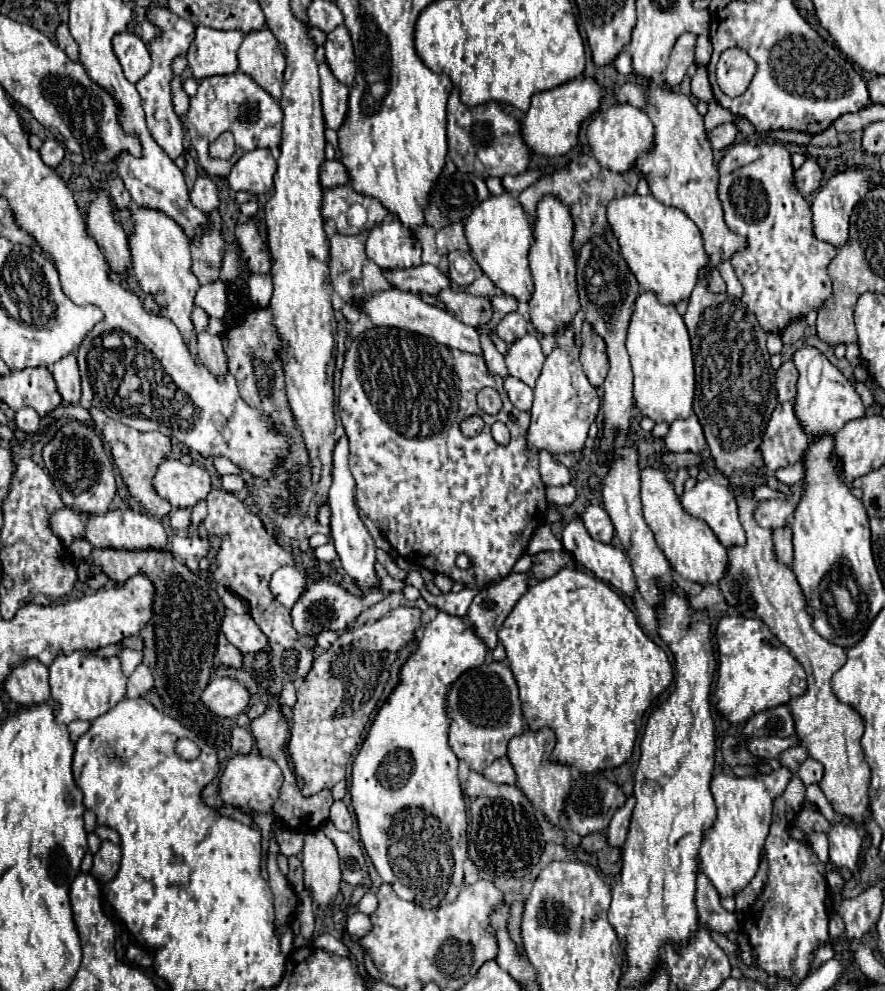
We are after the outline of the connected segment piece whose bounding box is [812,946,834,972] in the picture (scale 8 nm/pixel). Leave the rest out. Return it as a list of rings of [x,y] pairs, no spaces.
[[[820,946],[820,948],[816,950],[814,958],[812,958],[812,972],[814,972],[816,968],[820,968],[824,962],[832,960],[832,958],[834,958],[834,952],[832,952],[832,948],[830,948],[830,946]]]

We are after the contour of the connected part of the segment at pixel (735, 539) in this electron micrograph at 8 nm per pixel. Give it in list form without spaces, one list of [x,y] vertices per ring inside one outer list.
[[[712,478],[696,482],[692,490],[682,494],[682,506],[688,514],[702,518],[722,546],[728,548],[732,544],[744,544],[746,538],[738,520],[736,500],[724,484],[718,484]]]

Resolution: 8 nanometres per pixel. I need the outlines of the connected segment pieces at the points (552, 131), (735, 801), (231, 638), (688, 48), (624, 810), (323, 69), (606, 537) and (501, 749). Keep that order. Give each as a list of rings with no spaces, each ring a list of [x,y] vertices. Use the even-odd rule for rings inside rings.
[[[574,78],[558,88],[546,90],[546,92],[536,92],[532,96],[532,104],[522,118],[522,138],[526,146],[534,154],[544,154],[544,156],[564,156],[572,150],[572,144],[578,142],[578,130],[582,120],[596,112],[600,102],[604,98],[604,90],[596,84],[594,78]]]
[[[786,766],[758,776],[738,778],[718,774],[712,778],[710,790],[718,806],[718,818],[702,836],[700,866],[702,872],[712,880],[720,896],[734,896],[736,890],[742,890],[758,872],[760,852],[772,820],[772,802],[784,792],[790,778],[792,772]]]
[[[226,614],[222,620],[222,632],[228,638],[228,642],[244,654],[260,652],[268,644],[268,638],[250,614]]]
[[[684,32],[676,40],[668,66],[664,70],[664,82],[668,86],[678,86],[682,82],[688,66],[694,62],[694,48],[696,48],[696,34],[692,34],[692,32]]]
[[[628,796],[626,798],[626,802],[624,802],[624,806],[620,806],[616,812],[614,812],[614,816],[612,816],[612,820],[610,820],[610,826],[608,826],[608,830],[606,830],[606,834],[608,834],[608,842],[612,844],[612,846],[618,846],[618,848],[622,848],[624,846],[624,840],[626,840],[626,834],[628,834],[628,826],[630,826],[630,814],[632,814],[632,810],[634,810],[634,796]]]
[[[322,62],[318,66],[318,70],[320,70],[320,82],[322,82],[322,108],[324,108],[326,126],[332,130],[338,130],[344,120],[344,112],[348,110],[350,88],[340,84],[334,78],[334,74],[330,72],[326,62]]]
[[[594,504],[588,506],[586,512],[582,514],[582,520],[584,520],[584,526],[594,540],[600,540],[604,544],[612,542],[614,526],[612,526],[612,520],[602,506],[594,506]]]
[[[484,662],[480,668],[468,670],[464,676],[460,676],[460,680],[456,680],[448,692],[448,712],[452,716],[450,746],[458,756],[458,760],[464,760],[476,772],[482,772],[488,764],[492,764],[492,760],[506,756],[508,740],[524,732],[516,680],[506,662]]]

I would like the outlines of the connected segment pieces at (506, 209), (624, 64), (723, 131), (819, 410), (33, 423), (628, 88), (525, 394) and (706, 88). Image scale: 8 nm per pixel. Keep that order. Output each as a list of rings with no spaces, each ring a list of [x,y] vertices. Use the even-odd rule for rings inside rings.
[[[504,192],[500,196],[490,196],[488,200],[480,202],[472,214],[468,216],[466,224],[466,238],[472,256],[484,270],[484,274],[508,296],[514,296],[518,302],[526,304],[532,296],[532,274],[528,266],[528,248],[532,246],[532,226],[520,202]]]
[[[622,52],[622,54],[614,60],[614,66],[616,66],[618,74],[624,74],[624,76],[628,76],[628,74],[634,72],[634,68],[632,68],[632,58],[630,58],[628,52]]]
[[[720,124],[714,130],[710,130],[708,138],[710,138],[714,150],[724,150],[724,148],[732,146],[732,142],[736,140],[736,134],[738,134],[738,128],[734,124]]]
[[[804,346],[794,352],[794,364],[800,370],[796,416],[808,436],[836,434],[840,428],[844,428],[846,422],[864,416],[864,404],[852,382],[836,366],[832,366],[822,352]]]
[[[22,408],[16,412],[16,426],[26,434],[30,434],[38,428],[38,420],[40,420],[40,416],[32,408]]]
[[[628,80],[618,86],[618,90],[616,90],[616,100],[618,100],[618,102],[628,102],[628,104],[632,104],[632,106],[636,106],[636,108],[642,108],[642,110],[644,110],[644,104],[646,104],[640,86],[634,84],[634,82],[628,82]]]
[[[508,376],[508,378],[504,380],[504,390],[506,390],[510,402],[512,402],[518,410],[530,412],[530,408],[532,408],[532,390],[530,390],[524,382]]]
[[[700,66],[692,78],[692,94],[698,98],[698,100],[704,100],[704,102],[710,102],[712,100],[712,88],[708,84],[708,76],[706,76],[706,68]]]

